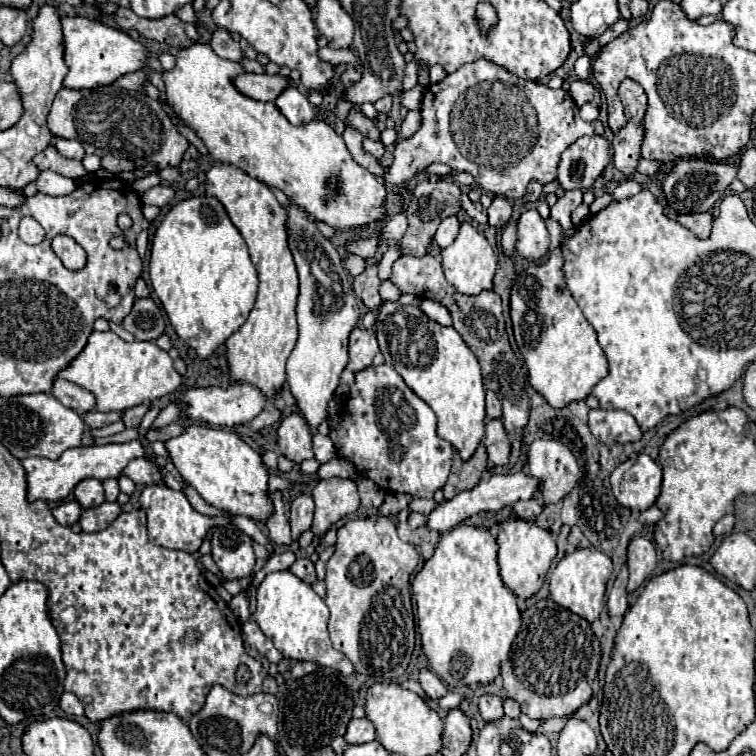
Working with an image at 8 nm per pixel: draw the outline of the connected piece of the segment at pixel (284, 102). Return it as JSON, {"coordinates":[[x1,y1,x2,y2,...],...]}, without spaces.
{"coordinates":[[288,86,276,100,274,100,276,108,286,116,286,120,292,126,302,126,308,124,314,118,314,110,306,98,306,94,302,94,298,88]]}

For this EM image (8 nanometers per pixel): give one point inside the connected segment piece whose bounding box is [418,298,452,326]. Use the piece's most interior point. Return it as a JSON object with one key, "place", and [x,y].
{"place":[434,311]}

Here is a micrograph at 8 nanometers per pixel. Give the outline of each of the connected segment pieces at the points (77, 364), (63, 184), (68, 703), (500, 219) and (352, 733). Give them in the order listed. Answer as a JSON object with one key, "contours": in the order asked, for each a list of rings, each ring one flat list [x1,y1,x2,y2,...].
{"contours":[[[110,330,92,332,84,350,60,370,60,378,92,392,98,412,124,412,138,404,172,394,182,382,168,352,160,350,154,342,124,342]],[[50,170,40,172,34,184,36,184,38,192,48,194,48,196,66,196,66,194,74,192,74,188,76,188,74,180,58,174,58,172,50,172]],[[64,692,62,698,60,698,60,708,68,714,68,716,82,716,84,714,84,708,80,704,80,700,70,694,70,692]],[[496,196,492,206,488,208,488,224,502,228,510,220,510,216,512,216,512,204,506,198]],[[368,718,350,720,344,738,346,738,348,744,364,744,364,742,372,742,372,740,376,738,374,724,372,724]]]}

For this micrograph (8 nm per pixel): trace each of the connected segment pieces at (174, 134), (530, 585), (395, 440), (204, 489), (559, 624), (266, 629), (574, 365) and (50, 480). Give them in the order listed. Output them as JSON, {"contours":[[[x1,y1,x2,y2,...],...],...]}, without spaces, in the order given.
{"contours":[[[114,84,92,90,60,90,48,114,48,128,58,138,78,140,86,154,126,158,136,164,136,170,142,170,148,164,154,166,154,172,178,166,190,146,160,102,144,92,130,92]],[[520,518,502,522,496,542,498,542,498,566,500,566,502,582,514,596,524,600,532,598,544,584,546,572,556,556,556,542,548,534,548,530]],[[382,364,378,368,370,366,356,374,356,382,350,386,344,410,338,418,338,426,330,428,330,438,340,458,350,460,362,476,370,478,386,492,406,493,416,498,432,498,434,492,446,484,446,478,450,474,452,446,450,442,438,438,436,414,424,400,420,400,406,386,402,376,388,364]],[[190,424,182,436,170,438,166,448,184,482,196,488,210,506,242,514,254,522,266,522,274,514,274,502,268,492,270,476,264,460,232,430]],[[544,598,522,612,522,626,512,644,510,658,500,666,502,688,508,698,516,700,522,712,534,720,572,716,592,696,586,670,594,656,594,632,590,624]],[[272,572,268,574,256,592,256,612,254,622,260,626,264,636,272,640,276,650,282,652,288,660,308,660,320,666,330,666,342,670,346,676,354,674,354,666,332,648,330,636,326,630,330,610,326,602,298,576,292,572]],[[564,244,552,250,546,262,522,270,512,284,510,296,514,338,528,366,530,386,540,392,554,410,562,410,570,402,586,400,592,388,608,376,606,354,566,286,562,248]],[[140,440,126,442,126,444,106,444,106,446,80,446,66,450,58,460,48,458,26,458,22,460,22,466,28,474,28,500,46,500,46,502,58,502,66,500,68,494,74,490,74,486,86,478,96,478,100,482,114,478,118,480,124,474,124,468,136,460,144,458,146,448]]]}

